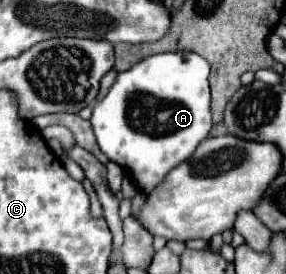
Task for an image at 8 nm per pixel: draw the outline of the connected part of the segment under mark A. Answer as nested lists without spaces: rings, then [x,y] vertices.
[[[166,52],[144,58],[130,70],[120,72],[116,82],[104,100],[94,106],[90,124],[98,140],[100,150],[116,164],[120,164],[136,182],[140,192],[150,194],[166,174],[188,160],[196,146],[210,134],[210,86],[208,86],[210,64],[194,52]]]

